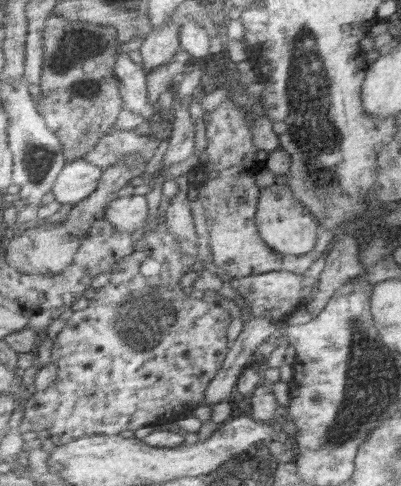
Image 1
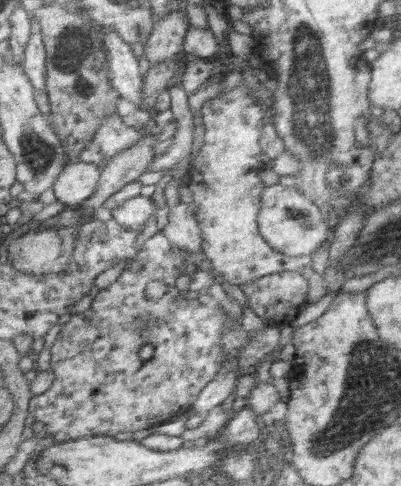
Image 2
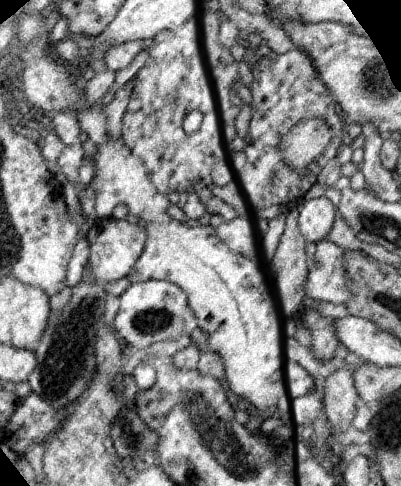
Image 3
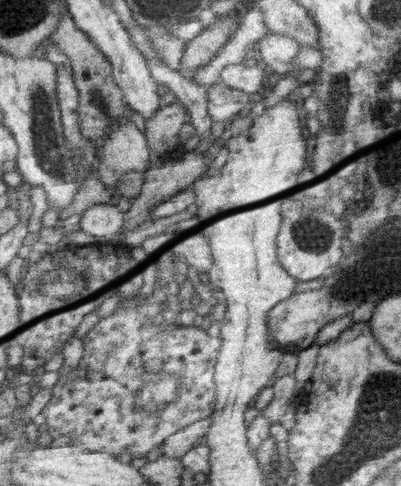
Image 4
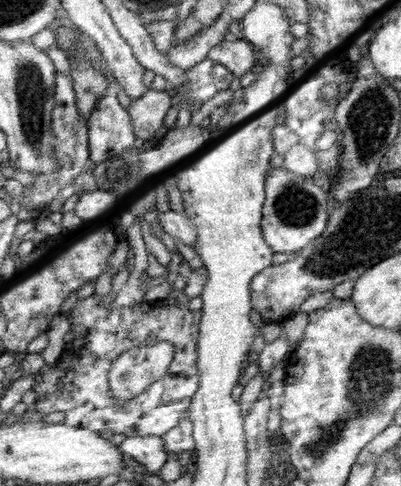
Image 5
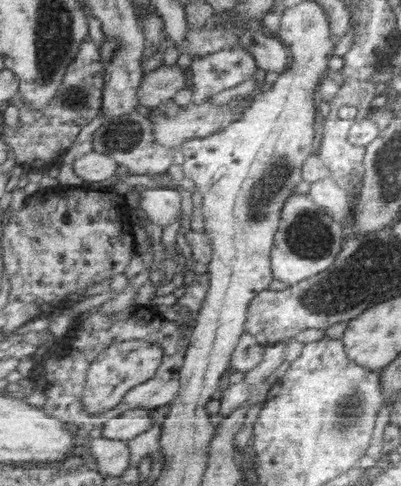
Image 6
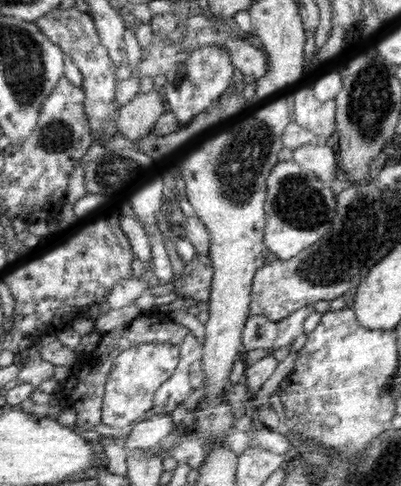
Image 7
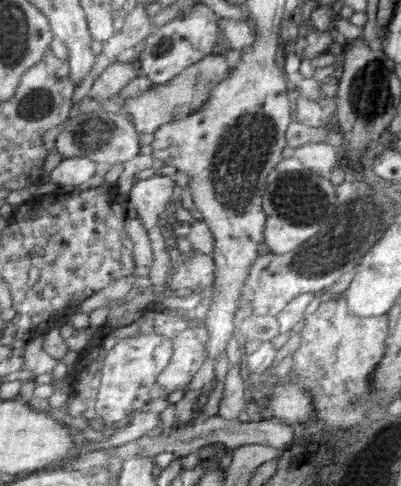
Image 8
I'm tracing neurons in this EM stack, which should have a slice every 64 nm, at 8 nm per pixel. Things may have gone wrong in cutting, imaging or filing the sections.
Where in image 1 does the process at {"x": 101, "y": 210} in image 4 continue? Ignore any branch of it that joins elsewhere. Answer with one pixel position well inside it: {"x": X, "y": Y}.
{"x": 80, "y": 179}

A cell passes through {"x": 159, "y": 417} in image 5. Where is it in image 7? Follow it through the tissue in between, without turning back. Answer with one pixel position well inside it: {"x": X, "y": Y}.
{"x": 149, "y": 436}

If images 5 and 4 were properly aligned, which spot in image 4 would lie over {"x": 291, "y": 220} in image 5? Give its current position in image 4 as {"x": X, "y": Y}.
{"x": 310, "y": 249}

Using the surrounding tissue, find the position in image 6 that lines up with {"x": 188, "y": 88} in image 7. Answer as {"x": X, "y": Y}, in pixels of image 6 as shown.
{"x": 210, "y": 73}

